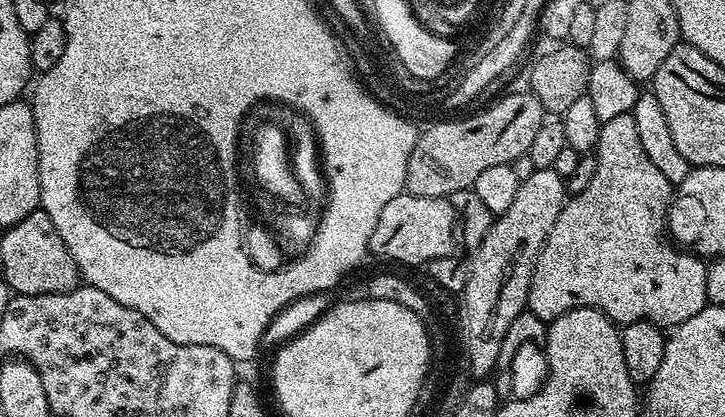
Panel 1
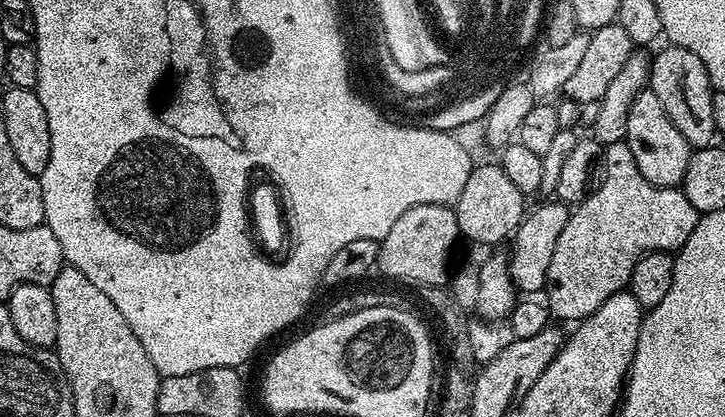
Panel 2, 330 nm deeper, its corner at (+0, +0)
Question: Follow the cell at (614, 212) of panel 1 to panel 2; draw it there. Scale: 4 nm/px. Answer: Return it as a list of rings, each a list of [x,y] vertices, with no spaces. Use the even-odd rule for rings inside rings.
[[[623,140],[607,145],[602,152],[602,160],[608,169],[604,172],[604,181],[589,191],[582,203],[575,205],[568,213],[566,226],[562,226],[562,234],[558,234],[558,246],[554,246],[554,258],[550,258],[550,270],[544,283],[542,293],[548,311],[560,320],[579,322],[585,320],[602,302],[606,302],[615,292],[625,291],[628,280],[632,277],[634,266],[648,252],[675,253],[694,234],[694,226],[698,226],[701,213],[690,206],[690,198],[679,187],[663,188],[654,186],[642,178],[642,170],[638,170],[638,162],[634,162],[634,154],[630,154],[630,146]]]

